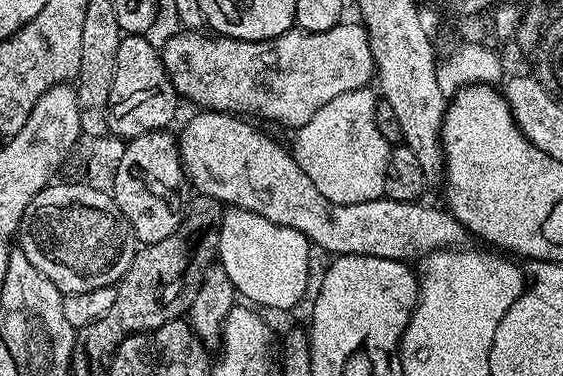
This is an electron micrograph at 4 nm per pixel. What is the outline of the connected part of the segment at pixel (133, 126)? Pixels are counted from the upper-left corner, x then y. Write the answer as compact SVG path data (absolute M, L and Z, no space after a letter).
M123 35L119 40L113 69L113 89L109 89L107 130L112 136L120 135L123 141L130 141L150 131L170 128L175 110L181 104L179 92L163 68L160 48L154 47L149 40L147 35Z

